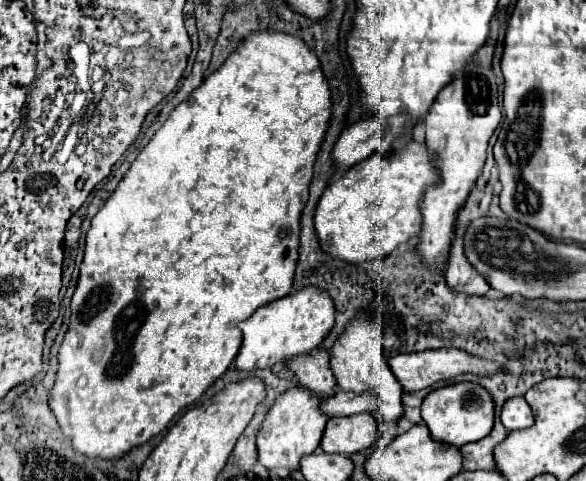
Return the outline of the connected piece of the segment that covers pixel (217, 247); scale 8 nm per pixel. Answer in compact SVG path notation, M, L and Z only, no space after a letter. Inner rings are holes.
M256 31L244 37L244 41L240 41L240 49L236 49L236 53L232 53L232 57L228 57L216 73L210 73L204 83L170 113L166 123L132 161L120 185L96 213L86 233L84 261L70 305L70 327L58 353L58 377L50 393L50 407L62 427L62 433L72 439L72 447L76 451L88 457L116 459L164 431L176 413L196 403L202 393L230 367L242 343L238 323L252 317L258 307L290 293L300 249L300 213L304 209L304 197L308 201L316 153L320 151L320 141L324 141L324 133L328 131L330 115L332 95L316 53L294 35L280 31Z

